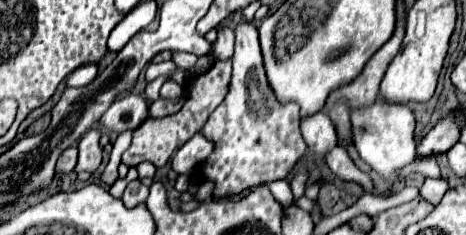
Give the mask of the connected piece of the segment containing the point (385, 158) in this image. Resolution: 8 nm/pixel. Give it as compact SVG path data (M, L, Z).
M376 99L372 107L352 113L352 127L356 133L356 151L358 155L386 181L396 183L400 179L400 169L410 165L416 159L416 139L414 139L414 115L404 105L386 105Z

